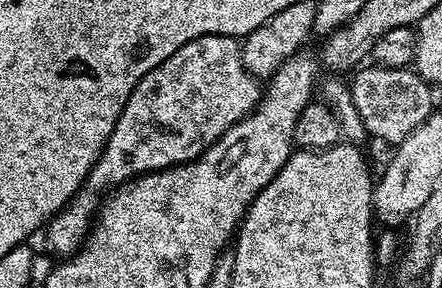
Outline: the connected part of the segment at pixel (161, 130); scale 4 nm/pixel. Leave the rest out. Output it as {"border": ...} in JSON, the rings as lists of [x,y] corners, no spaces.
{"border":[[[234,36],[193,38],[185,42],[181,50],[169,54],[169,58],[161,62],[161,66],[149,70],[149,74],[145,74],[141,82],[137,82],[133,94],[129,94],[117,118],[113,134],[109,134],[99,161],[87,175],[85,186],[80,187],[75,197],[56,216],[52,216],[46,225],[47,244],[56,257],[72,256],[82,248],[101,203],[101,194],[110,192],[136,176],[144,176],[146,172],[160,172],[162,168],[174,168],[177,164],[187,164],[197,159],[207,147],[217,142],[217,138],[221,138],[221,134],[225,134],[225,130],[229,130],[255,110],[261,99],[261,84],[245,70],[240,47],[240,41]]]}

